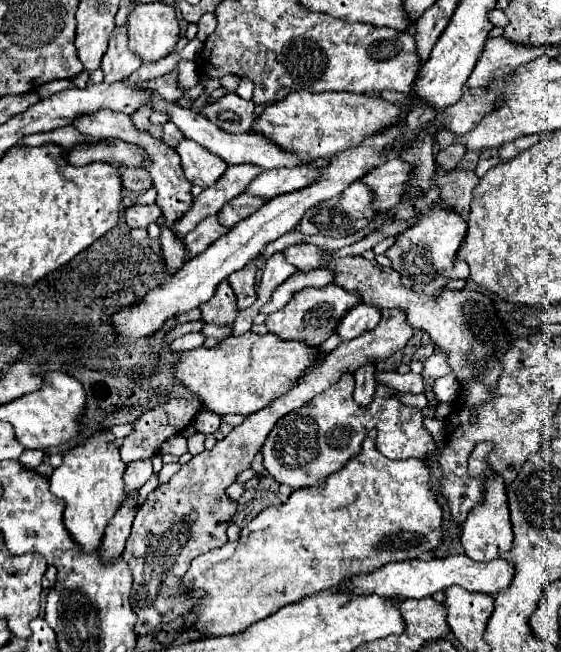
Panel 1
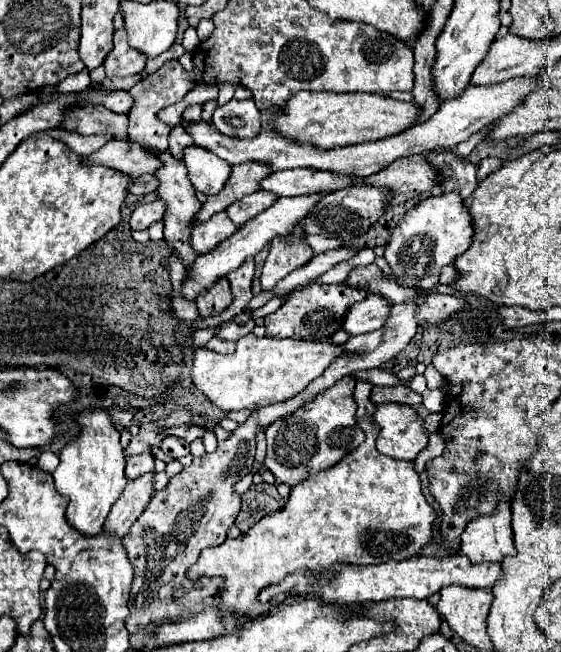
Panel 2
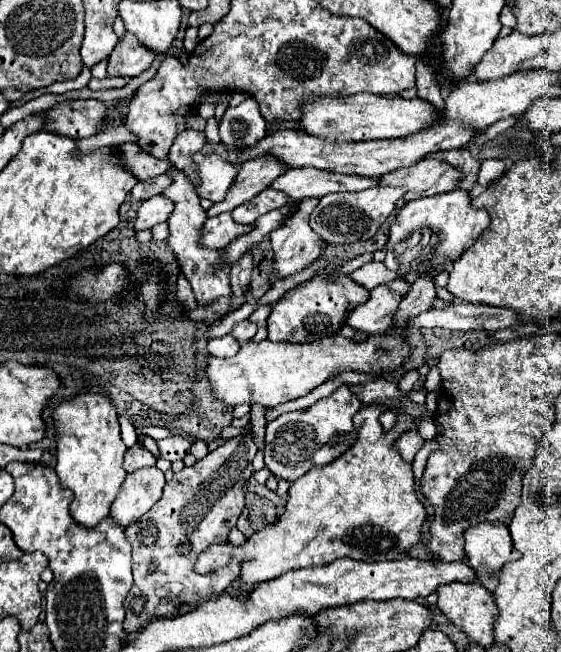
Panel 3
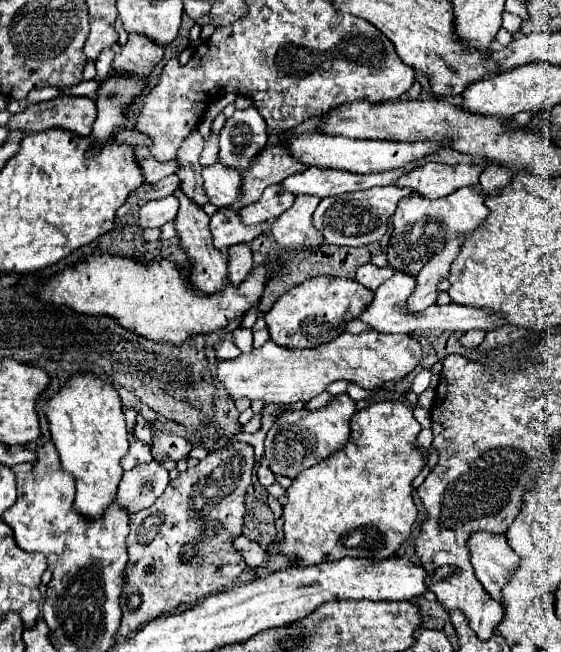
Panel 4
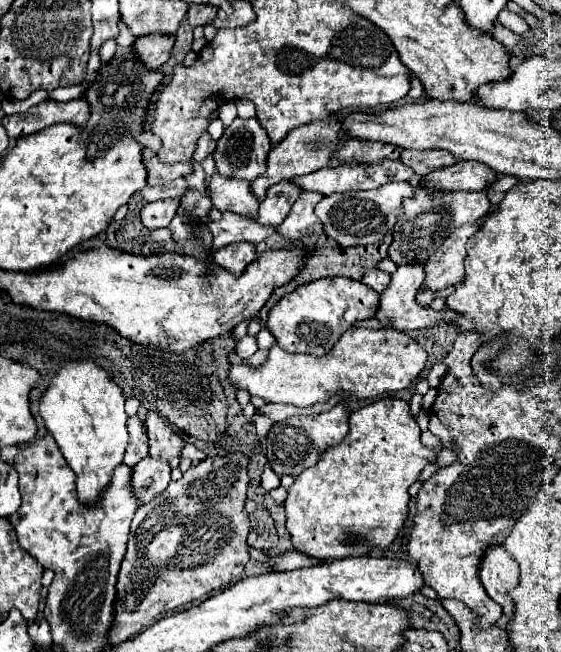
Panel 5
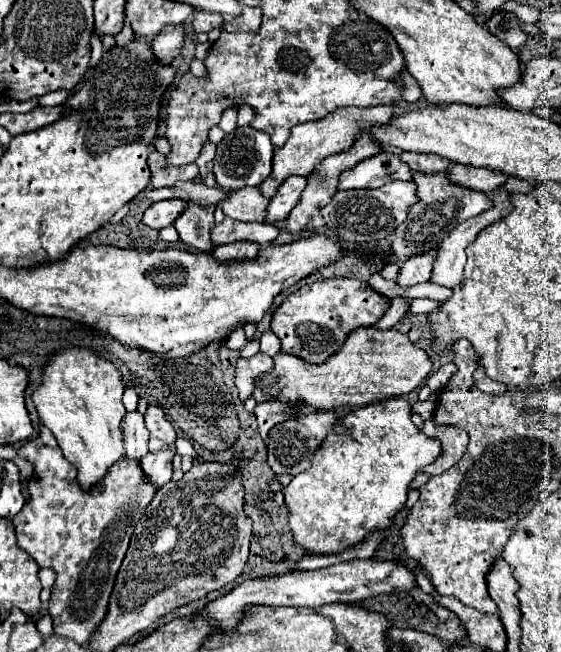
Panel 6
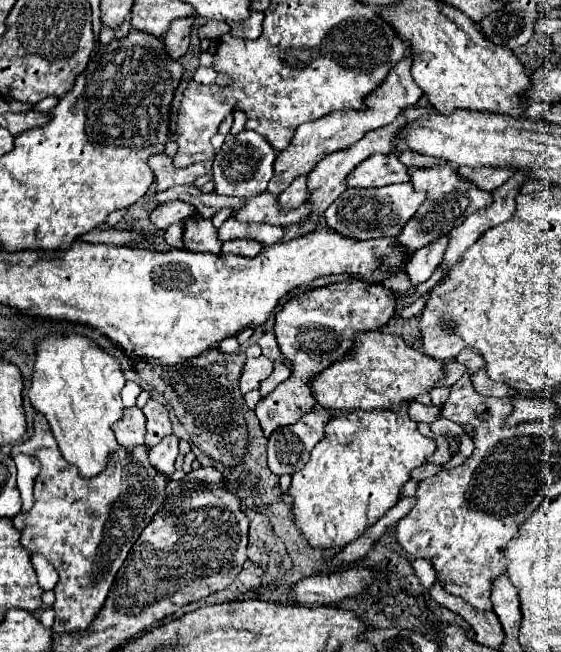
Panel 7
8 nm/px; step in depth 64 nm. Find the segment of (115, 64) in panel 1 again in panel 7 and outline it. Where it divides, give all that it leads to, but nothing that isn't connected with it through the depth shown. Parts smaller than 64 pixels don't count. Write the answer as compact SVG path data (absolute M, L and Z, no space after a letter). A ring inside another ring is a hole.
M184 18L184 20L176 20L170 24L166 36L162 38L164 44L164 52L168 52L168 58L178 60L190 44L190 30L192 30L192 18Z

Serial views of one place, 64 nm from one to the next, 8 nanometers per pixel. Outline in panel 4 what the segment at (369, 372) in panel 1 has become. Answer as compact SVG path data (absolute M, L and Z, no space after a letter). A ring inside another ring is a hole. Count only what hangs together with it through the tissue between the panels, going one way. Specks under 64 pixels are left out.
M376 402L364 410L358 410L350 420L350 426L350 442L342 450L334 452L334 456L304 470L288 488L288 502L282 514L282 538L272 540L266 546L268 556L290 558L296 566L314 566L340 560L344 556L386 560L392 558L412 536L412 526L418 518L418 508L412 498L412 480L418 476L424 460L420 450L414 446L410 450L402 436L412 436L414 442L422 430L420 422L414 418L412 410L400 402Z

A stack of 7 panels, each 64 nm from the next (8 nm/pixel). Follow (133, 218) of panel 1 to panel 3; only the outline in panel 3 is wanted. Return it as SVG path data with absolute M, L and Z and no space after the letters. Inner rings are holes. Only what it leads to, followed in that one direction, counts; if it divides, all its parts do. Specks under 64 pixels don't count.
M154 196L148 198L146 202L142 202L142 206L136 212L136 220L134 220L134 228L136 230L146 230L152 228L160 222L168 220L168 214L174 210L172 200L164 198L164 196Z

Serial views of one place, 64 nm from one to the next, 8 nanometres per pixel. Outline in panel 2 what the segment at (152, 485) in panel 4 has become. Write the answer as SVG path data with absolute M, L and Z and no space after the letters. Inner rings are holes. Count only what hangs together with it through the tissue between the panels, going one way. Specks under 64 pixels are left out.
M154 472L128 482L128 486L124 488L122 496L112 506L108 520L104 524L104 532L108 536L124 538L130 532L130 526L136 522L136 518L142 514L142 510L146 508L146 504L150 502L150 498L154 494L152 476L154 476Z

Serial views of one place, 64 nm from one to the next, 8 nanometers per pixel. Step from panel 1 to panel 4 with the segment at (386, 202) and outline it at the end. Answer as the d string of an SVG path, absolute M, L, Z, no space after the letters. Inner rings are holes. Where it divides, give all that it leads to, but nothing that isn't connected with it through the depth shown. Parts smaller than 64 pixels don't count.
M428 162L424 166L416 166L400 180L396 180L396 186L408 186L414 194L420 194L424 198L442 198L452 194L458 188L474 186L478 184L478 176L484 170L482 164L438 164Z

